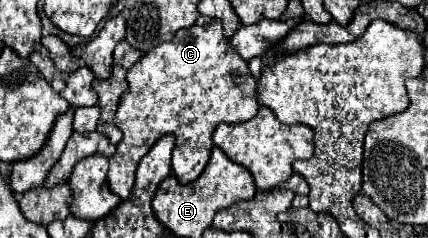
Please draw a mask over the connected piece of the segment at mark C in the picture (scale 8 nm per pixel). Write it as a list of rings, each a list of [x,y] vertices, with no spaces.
[[[221,20],[205,26],[179,30],[173,40],[151,48],[137,64],[127,70],[129,92],[123,94],[115,124],[123,132],[117,152],[109,158],[109,188],[127,200],[135,184],[135,170],[145,152],[165,134],[175,134],[173,172],[185,184],[193,182],[209,162],[213,132],[221,122],[247,122],[257,110],[257,80],[251,76],[247,62],[223,36]]]

